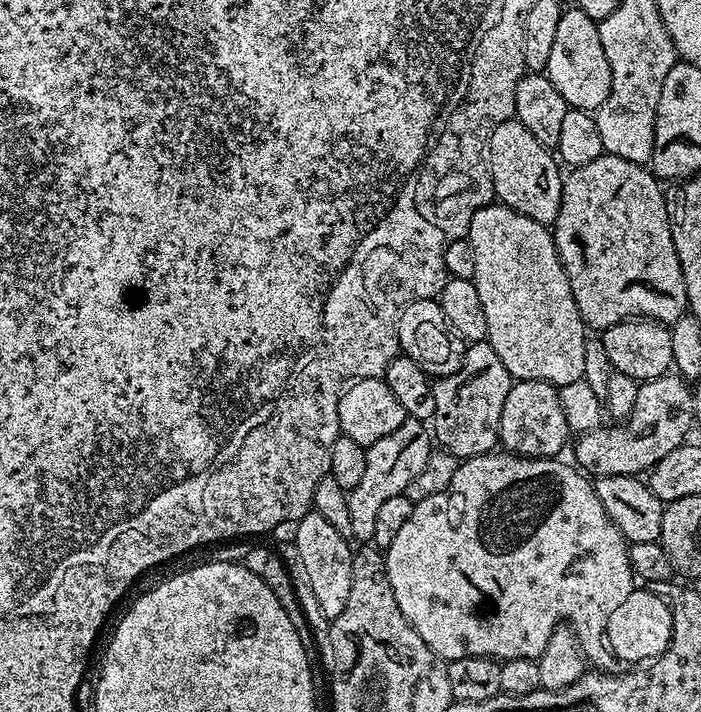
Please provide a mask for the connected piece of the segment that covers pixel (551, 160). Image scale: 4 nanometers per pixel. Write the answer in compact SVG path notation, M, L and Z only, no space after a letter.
M515 118L499 124L488 139L486 159L488 173L492 175L492 191L499 203L513 208L518 214L526 214L526 218L534 218L534 222L539 224L555 225L564 185L562 168L557 157L546 146L542 146L542 142L538 142L538 138L534 138L534 134L526 130L526 126L522 126Z

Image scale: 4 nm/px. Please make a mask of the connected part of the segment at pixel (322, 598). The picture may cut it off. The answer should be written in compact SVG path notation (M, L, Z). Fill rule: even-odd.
M315 510L307 512L301 520L297 520L294 529L296 529L296 556L300 559L300 568L304 571L309 586L312 587L312 596L316 599L317 610L325 616L325 621L330 622L338 618L342 610L346 610L346 601L350 598L353 545L345 536L338 534L338 530L334 530L334 526L330 526L330 522L326 522L326 518L322 518L322 514L318 514Z

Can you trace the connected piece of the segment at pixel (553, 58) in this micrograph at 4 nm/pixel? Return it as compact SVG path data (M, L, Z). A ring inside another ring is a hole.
M569 6L561 11L546 75L550 82L554 82L554 90L566 98L569 108L581 108L583 112L595 113L602 102L606 102L612 85L610 62L606 62L599 23L591 20L581 8Z

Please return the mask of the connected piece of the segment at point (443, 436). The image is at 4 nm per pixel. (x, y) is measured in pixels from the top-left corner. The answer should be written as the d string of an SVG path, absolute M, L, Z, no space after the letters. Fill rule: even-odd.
M472 342L465 347L462 366L453 376L445 376L433 383L434 414L430 421L437 445L445 448L452 458L481 456L493 451L500 439L502 406L510 394L514 381L502 366L502 358L494 354L487 342Z

